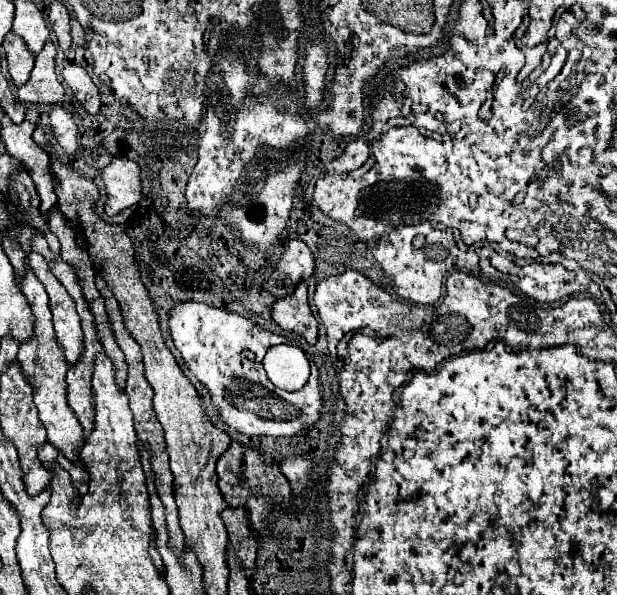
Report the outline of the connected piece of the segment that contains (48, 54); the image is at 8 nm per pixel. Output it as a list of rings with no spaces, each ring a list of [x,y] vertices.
[[[45,43],[43,51],[35,57],[35,67],[29,81],[19,87],[17,99],[21,103],[47,103],[55,105],[63,101],[63,85],[55,75],[55,45]]]

